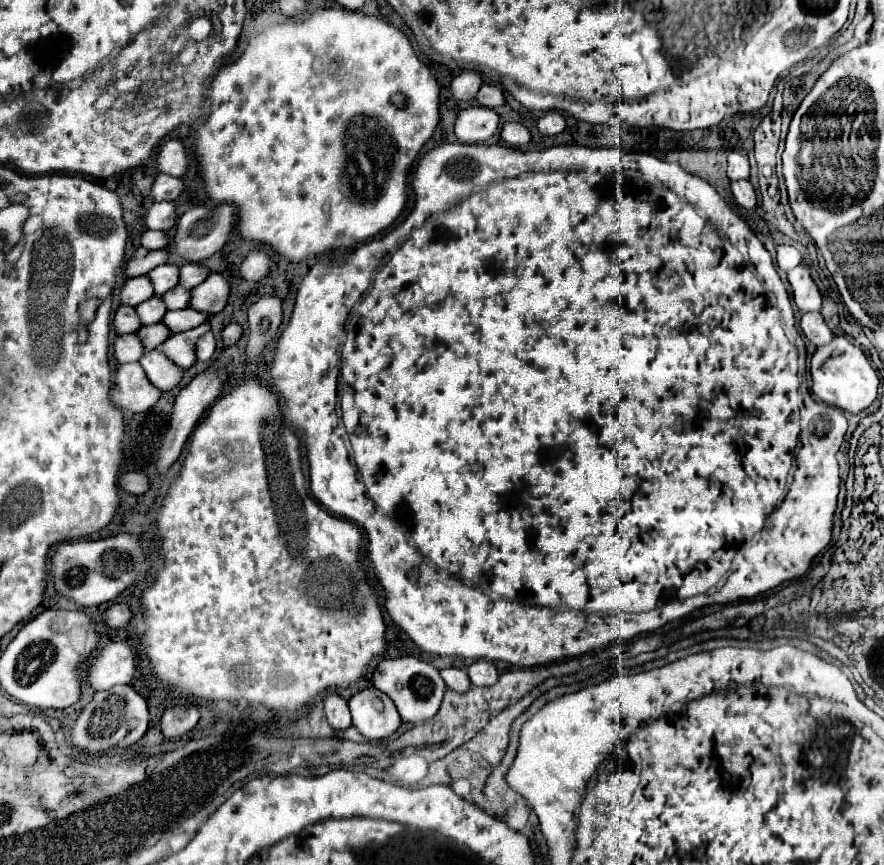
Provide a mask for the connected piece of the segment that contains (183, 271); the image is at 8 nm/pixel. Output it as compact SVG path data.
M185 263L179 269L179 285L183 285L185 289L193 289L199 283L203 283L203 279L209 275L209 271L197 263Z

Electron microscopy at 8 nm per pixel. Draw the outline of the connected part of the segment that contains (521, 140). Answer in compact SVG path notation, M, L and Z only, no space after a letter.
M505 123L501 129L501 137L509 147L523 147L531 139L527 127L521 123Z

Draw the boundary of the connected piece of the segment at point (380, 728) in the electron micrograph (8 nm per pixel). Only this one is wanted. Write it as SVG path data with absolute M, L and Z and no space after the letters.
M375 687L363 689L361 693L353 695L349 701L349 709L353 725L367 741L385 741L403 723L391 699Z

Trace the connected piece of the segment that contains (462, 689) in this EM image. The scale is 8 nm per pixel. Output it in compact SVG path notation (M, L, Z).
M455 667L443 669L441 677L443 677L445 685L455 693L467 693L471 689L471 681L463 669L455 669Z

